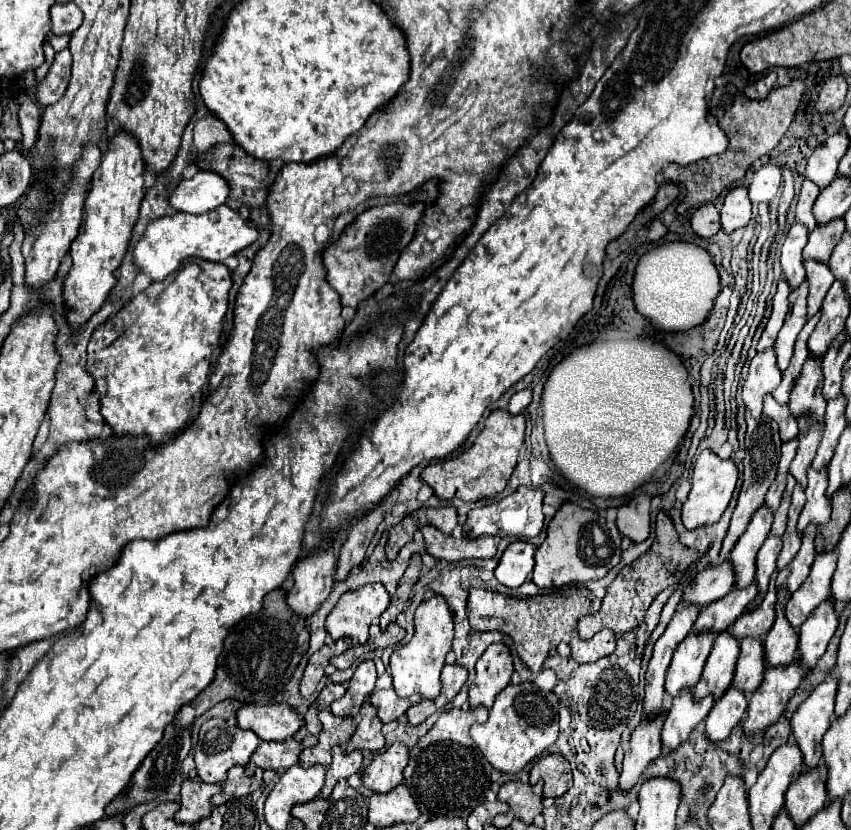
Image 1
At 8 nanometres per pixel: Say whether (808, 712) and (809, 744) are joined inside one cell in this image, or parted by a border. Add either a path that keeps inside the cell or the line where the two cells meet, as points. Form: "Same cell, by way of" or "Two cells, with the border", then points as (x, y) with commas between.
Same cell, by way of (809, 737)

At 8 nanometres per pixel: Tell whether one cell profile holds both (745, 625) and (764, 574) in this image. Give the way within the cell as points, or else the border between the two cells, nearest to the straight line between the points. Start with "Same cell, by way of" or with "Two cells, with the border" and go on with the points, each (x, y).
Two cells, with the border (747, 609), (752, 611), (759, 607), (768, 591), (770, 580), (775, 577)

